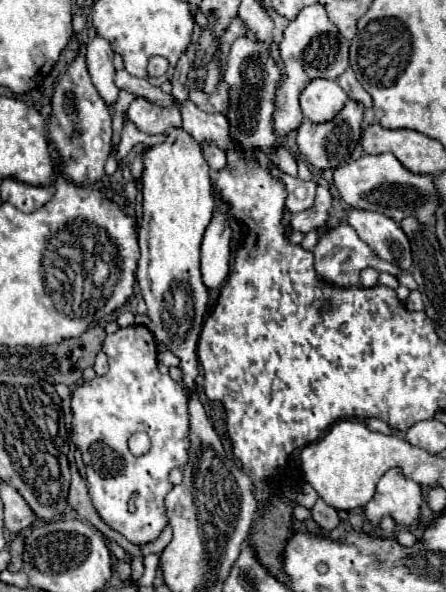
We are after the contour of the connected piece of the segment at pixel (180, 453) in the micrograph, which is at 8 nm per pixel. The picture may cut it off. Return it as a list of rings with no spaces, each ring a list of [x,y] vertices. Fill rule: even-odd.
[[[132,324],[126,328],[118,328],[118,332],[108,334],[102,342],[102,350],[108,356],[108,374],[94,378],[90,384],[80,386],[72,394],[72,440],[82,452],[82,460],[86,466],[86,480],[90,498],[100,518],[114,530],[118,530],[124,538],[128,538],[136,546],[144,546],[154,542],[166,526],[166,506],[164,498],[174,488],[168,480],[172,468],[184,466],[188,462],[190,448],[190,416],[188,416],[188,396],[184,386],[174,382],[170,376],[162,376],[158,372],[158,344],[154,334],[142,326]],[[134,430],[144,430],[150,440],[150,452],[142,456],[134,456],[128,452],[128,438]]]

